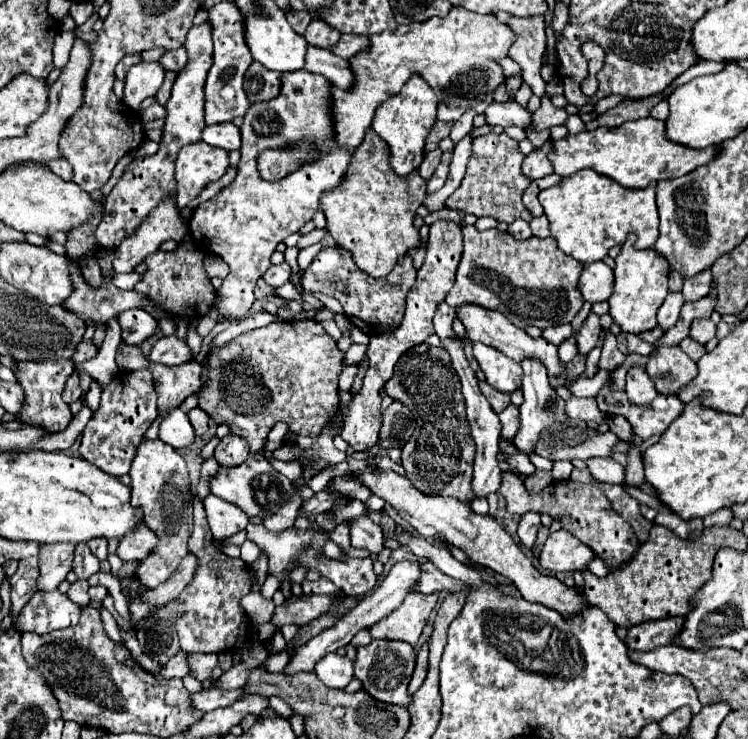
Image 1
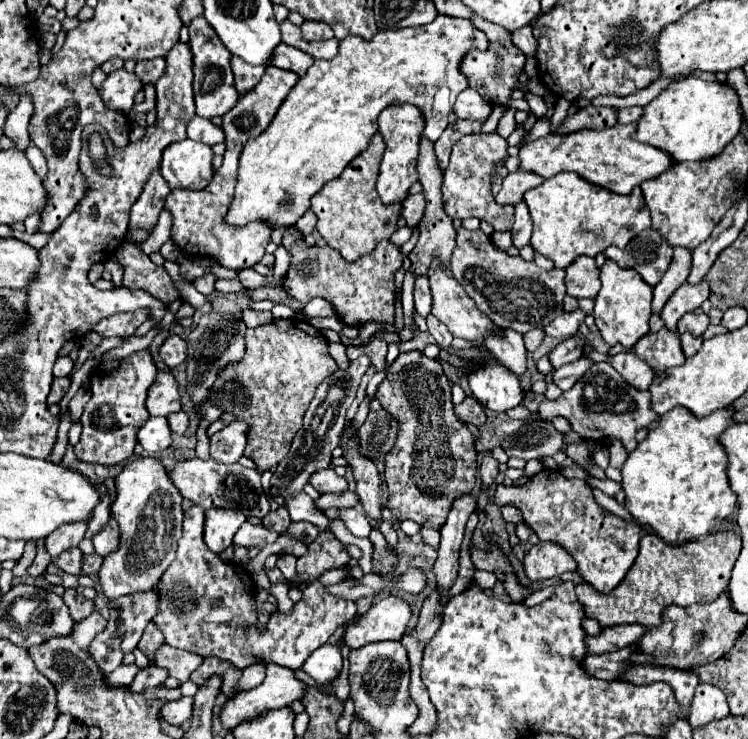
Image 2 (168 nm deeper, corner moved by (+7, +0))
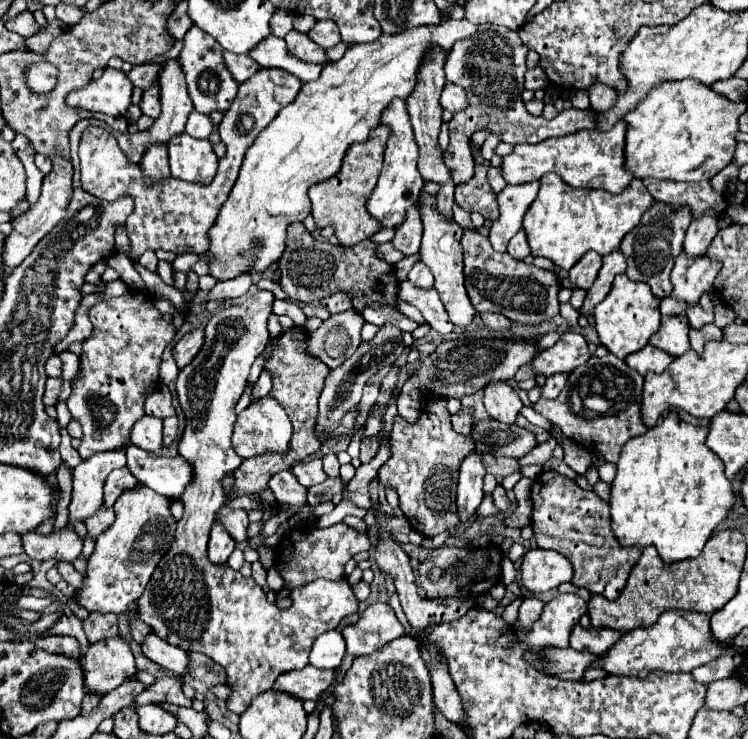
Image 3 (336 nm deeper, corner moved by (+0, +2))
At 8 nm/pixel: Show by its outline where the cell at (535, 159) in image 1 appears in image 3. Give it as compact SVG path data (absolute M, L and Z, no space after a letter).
M539 181L523 183L523 185L507 185L499 195L499 219L493 221L489 241L495 251L505 251L509 239L521 229L523 215L527 207L535 201L539 193Z

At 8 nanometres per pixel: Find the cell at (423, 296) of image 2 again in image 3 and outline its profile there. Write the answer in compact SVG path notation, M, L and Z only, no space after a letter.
M415 263L415 267L409 271L409 281L415 285L415 287L419 287L419 289L431 289L433 287L433 275L431 275L431 271L427 271L427 265L425 263Z

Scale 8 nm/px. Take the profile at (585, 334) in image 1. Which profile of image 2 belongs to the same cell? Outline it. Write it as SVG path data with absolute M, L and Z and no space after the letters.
M568 337L564 339L562 343L558 343L550 353L548 353L548 359L552 363L554 369L566 365L566 363L572 363L576 359L580 359L584 353L584 341L580 337Z

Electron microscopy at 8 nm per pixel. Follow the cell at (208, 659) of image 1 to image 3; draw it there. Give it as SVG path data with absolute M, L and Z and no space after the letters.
M151 633L143 641L141 649L143 649L143 655L149 657L151 661L155 661L159 667L169 669L181 677L189 675L189 653L183 651L181 647L171 645L165 639L159 639L157 635Z

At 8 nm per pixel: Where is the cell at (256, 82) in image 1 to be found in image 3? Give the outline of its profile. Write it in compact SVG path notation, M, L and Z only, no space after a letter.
M223 53L227 67L231 69L231 75L237 83L245 83L251 75L255 75L261 67L249 57L249 55L235 55L235 53Z

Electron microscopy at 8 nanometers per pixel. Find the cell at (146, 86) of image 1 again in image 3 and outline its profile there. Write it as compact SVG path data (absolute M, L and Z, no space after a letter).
M107 67L103 77L91 81L87 87L79 91L73 91L67 97L67 105L121 117L131 105L131 95L133 95L131 79L123 71Z

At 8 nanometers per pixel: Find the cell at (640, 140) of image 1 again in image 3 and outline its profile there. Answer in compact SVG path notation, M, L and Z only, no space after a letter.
M619 121L611 131L579 131L565 137L547 139L537 145L519 145L511 155L503 157L503 177L509 185L529 183L541 179L545 173L555 171L571 187L605 189L609 193L621 193L633 181L633 173L625 169L625 121Z

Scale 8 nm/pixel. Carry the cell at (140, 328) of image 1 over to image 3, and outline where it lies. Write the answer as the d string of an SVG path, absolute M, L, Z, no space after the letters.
M127 291L125 295L117 299L99 301L89 309L89 319L93 323L93 333L89 339L83 341L83 355L81 355L81 367L75 377L73 393L67 399L67 407L83 427L83 439L79 445L79 455L83 459L91 457L99 451L115 451L123 449L131 443L131 427L145 415L143 403L151 391L159 385L159 365L165 347L175 337L175 327L167 321L163 321L161 313L155 309L153 299L145 297L139 291Z

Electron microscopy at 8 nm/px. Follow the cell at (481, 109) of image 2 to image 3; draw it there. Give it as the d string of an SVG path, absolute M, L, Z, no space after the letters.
M447 83L445 89L443 89L443 95L441 95L441 103L443 103L443 107L445 107L447 111L459 113L459 111L467 109L469 99L467 99L467 93L465 93L463 87L459 87L459 85L449 85L449 83Z

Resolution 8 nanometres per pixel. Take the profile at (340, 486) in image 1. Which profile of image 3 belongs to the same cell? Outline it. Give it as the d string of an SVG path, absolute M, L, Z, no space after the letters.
M311 459L311 461L303 461L293 465L293 475L299 479L299 483L303 487L311 487L311 485L319 485L325 479L329 479L329 475L323 471L321 459Z

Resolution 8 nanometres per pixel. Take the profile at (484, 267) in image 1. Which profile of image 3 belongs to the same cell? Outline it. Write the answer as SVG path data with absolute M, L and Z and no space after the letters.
M463 229L461 247L465 251L465 287L471 297L473 307L483 311L501 313L513 323L521 325L539 325L547 319L559 315L557 293L561 289L553 271L527 265L513 259L509 253L499 253L491 247L489 239L475 229Z

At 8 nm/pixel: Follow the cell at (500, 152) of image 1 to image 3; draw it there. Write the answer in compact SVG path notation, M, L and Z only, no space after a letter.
M479 149L475 155L475 175L467 183L457 185L455 203L469 213L477 211L485 219L495 221L499 217L499 209L497 209L495 193L487 181L487 169L489 167L491 167L491 163L483 159L481 149Z

